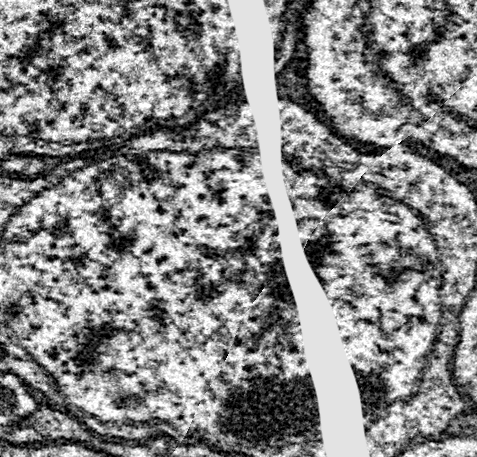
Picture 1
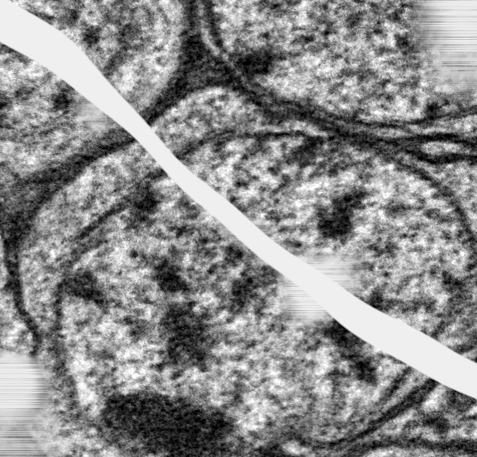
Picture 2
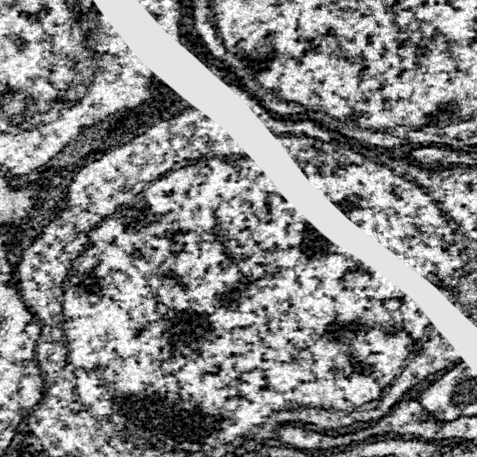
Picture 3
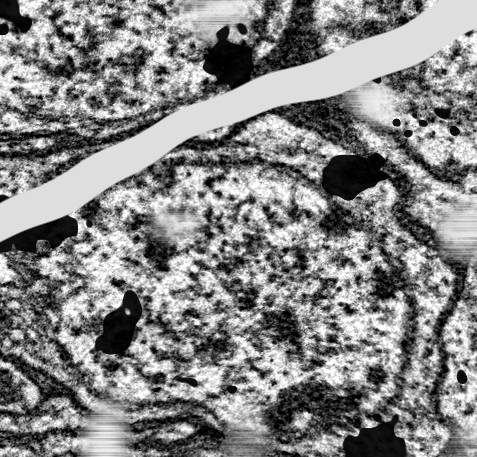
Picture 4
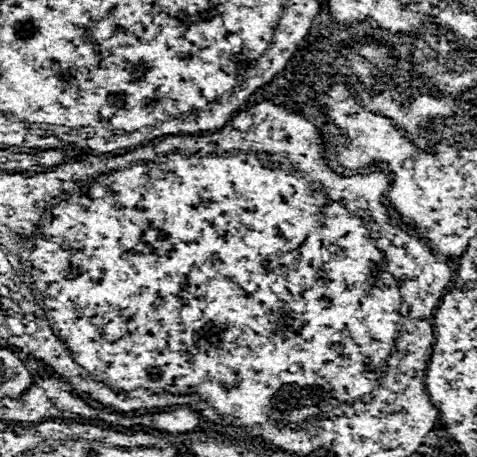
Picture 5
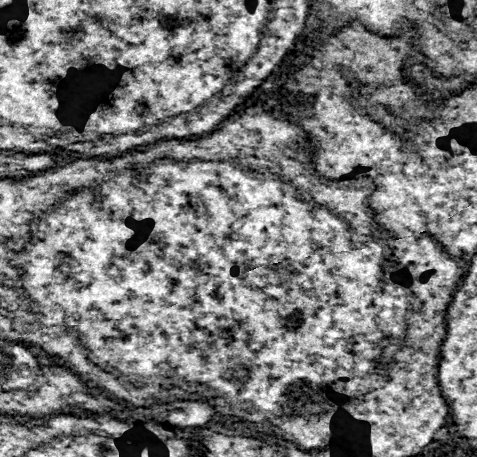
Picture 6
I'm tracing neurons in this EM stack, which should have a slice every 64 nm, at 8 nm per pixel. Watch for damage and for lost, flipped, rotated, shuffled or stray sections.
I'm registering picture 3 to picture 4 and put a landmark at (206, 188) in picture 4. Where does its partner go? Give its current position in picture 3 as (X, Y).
(266, 185)

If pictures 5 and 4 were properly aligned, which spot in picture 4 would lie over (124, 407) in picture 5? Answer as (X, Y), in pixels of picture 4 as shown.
(128, 415)

